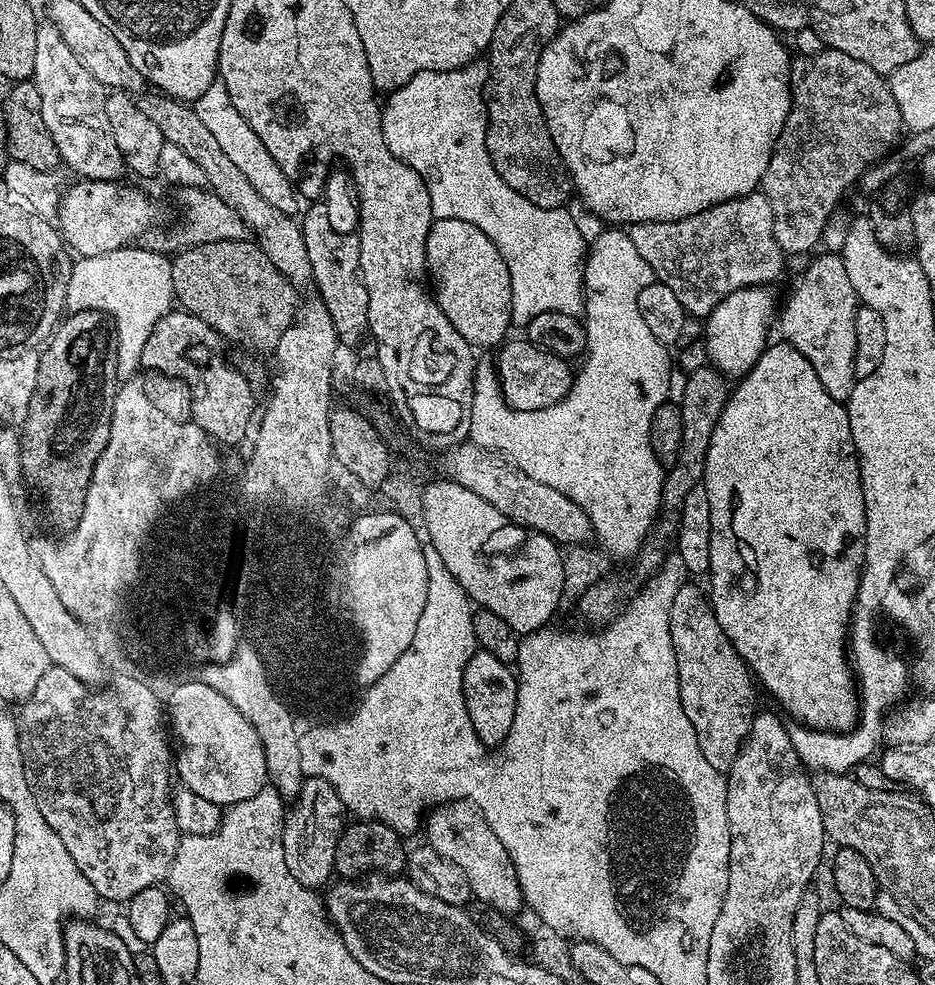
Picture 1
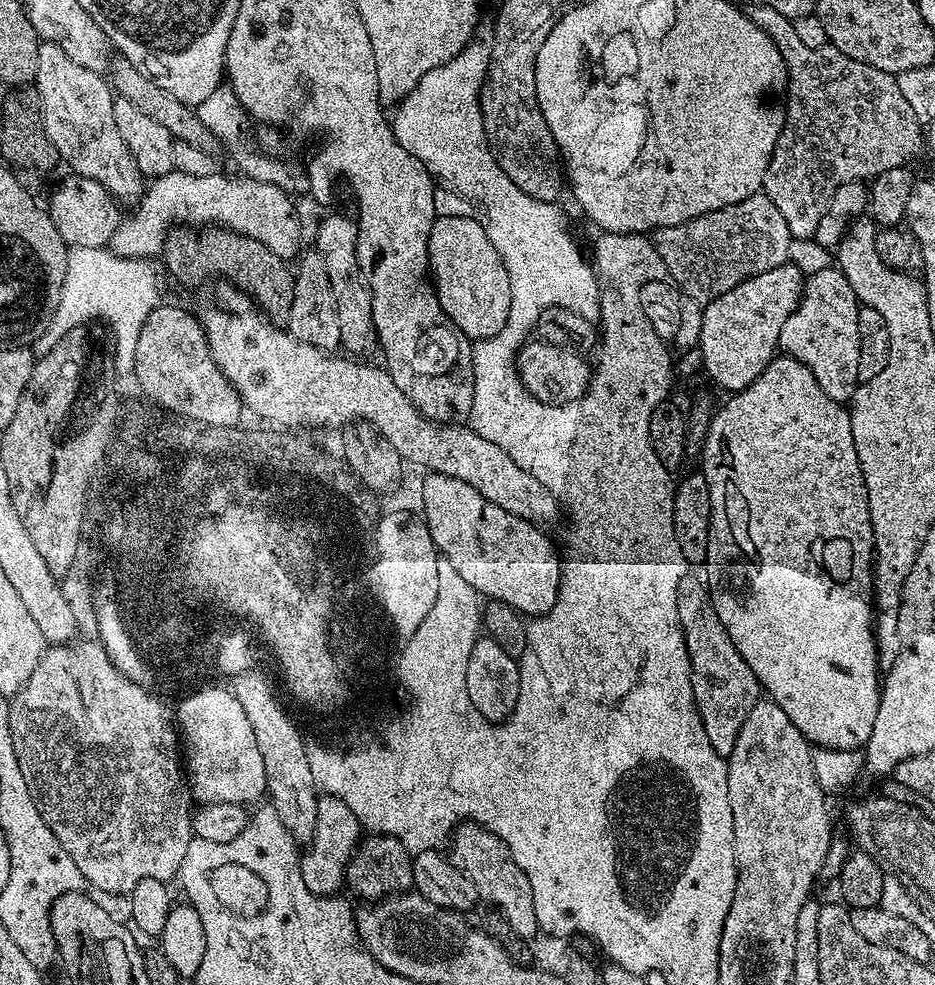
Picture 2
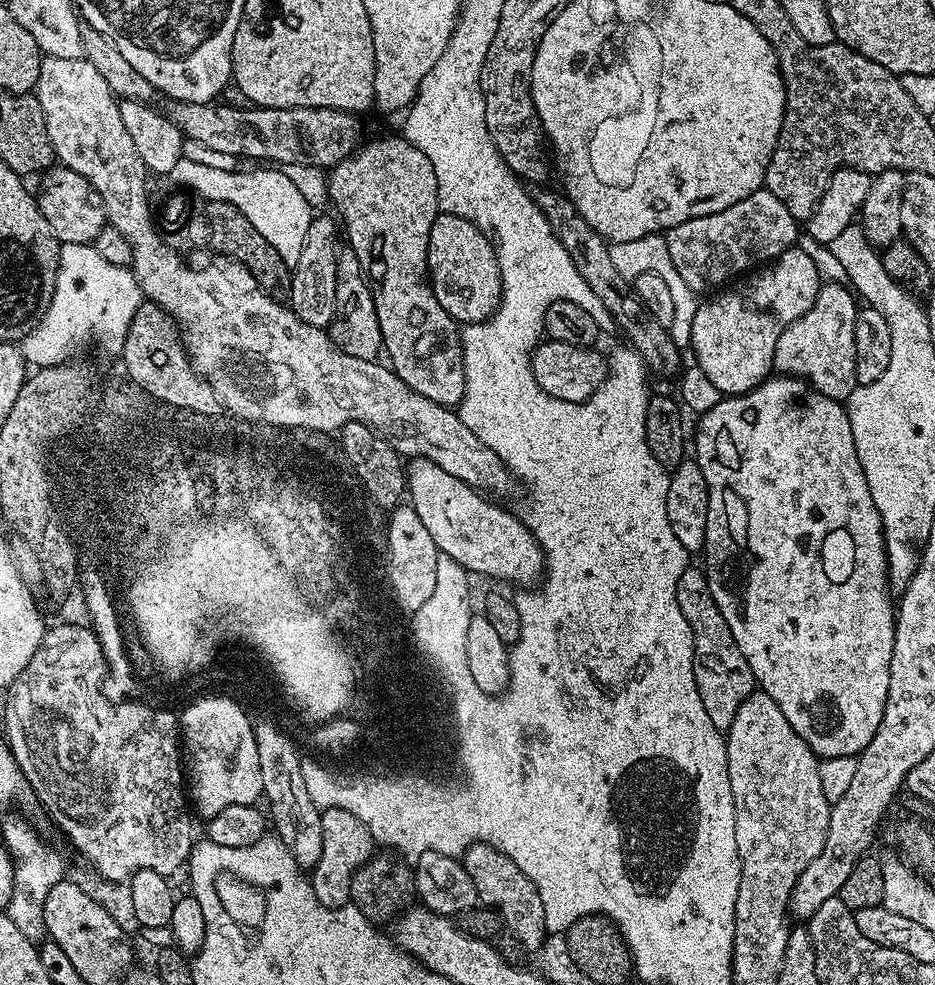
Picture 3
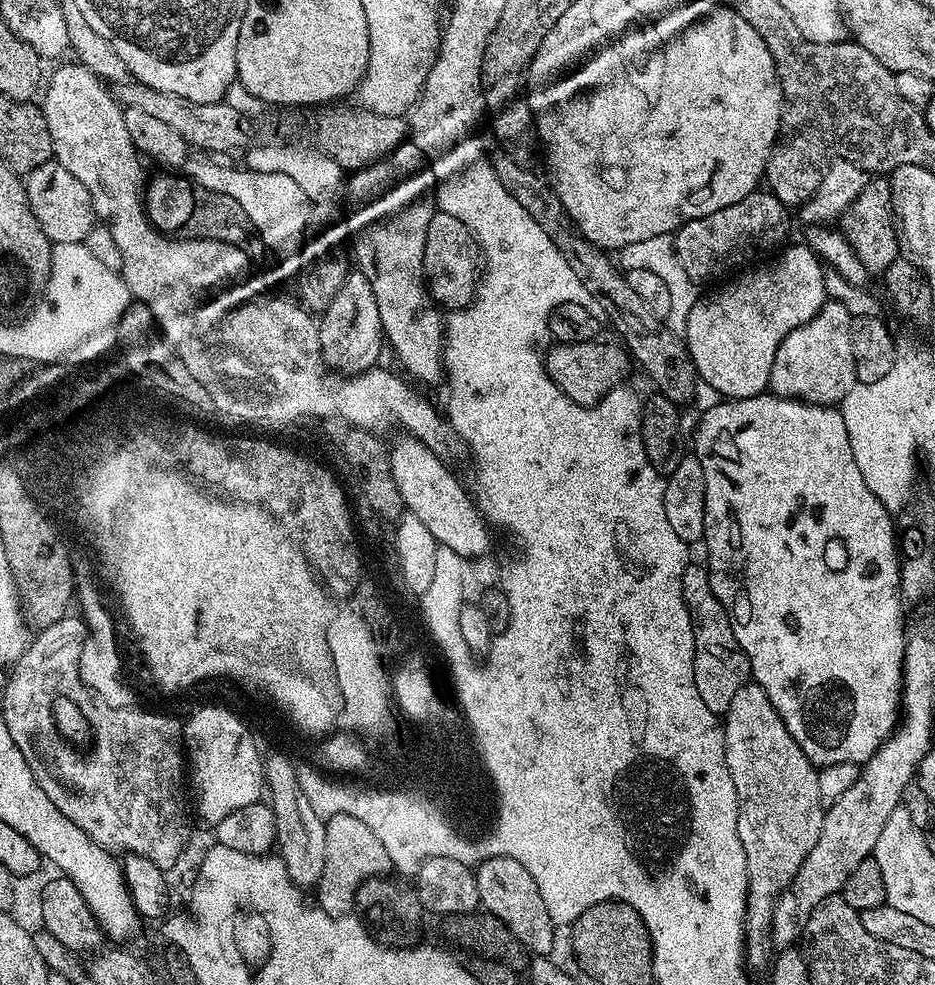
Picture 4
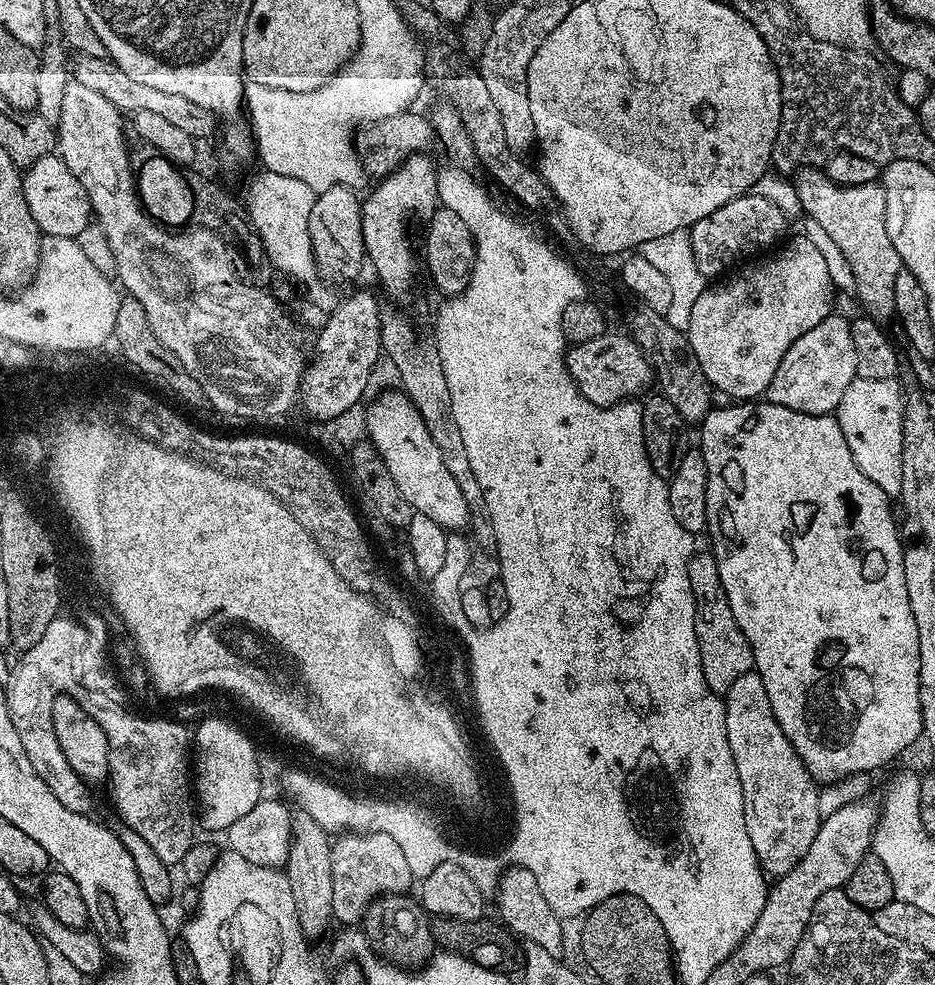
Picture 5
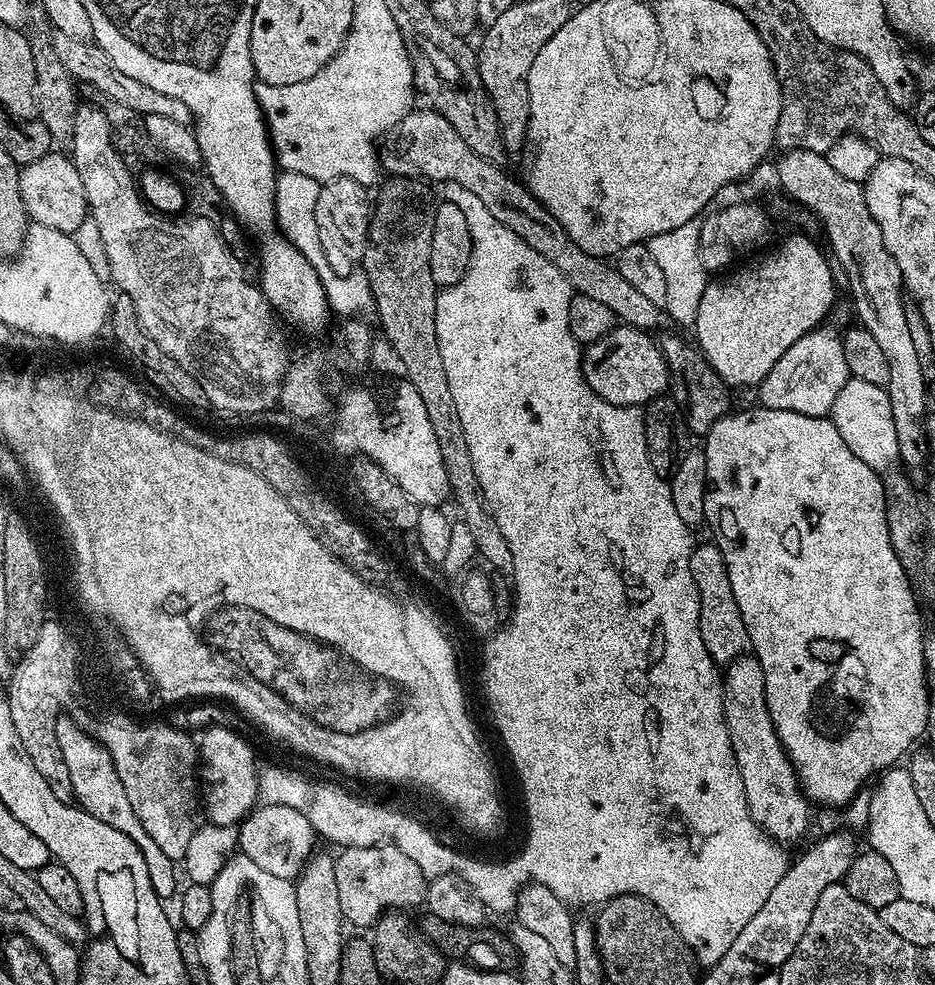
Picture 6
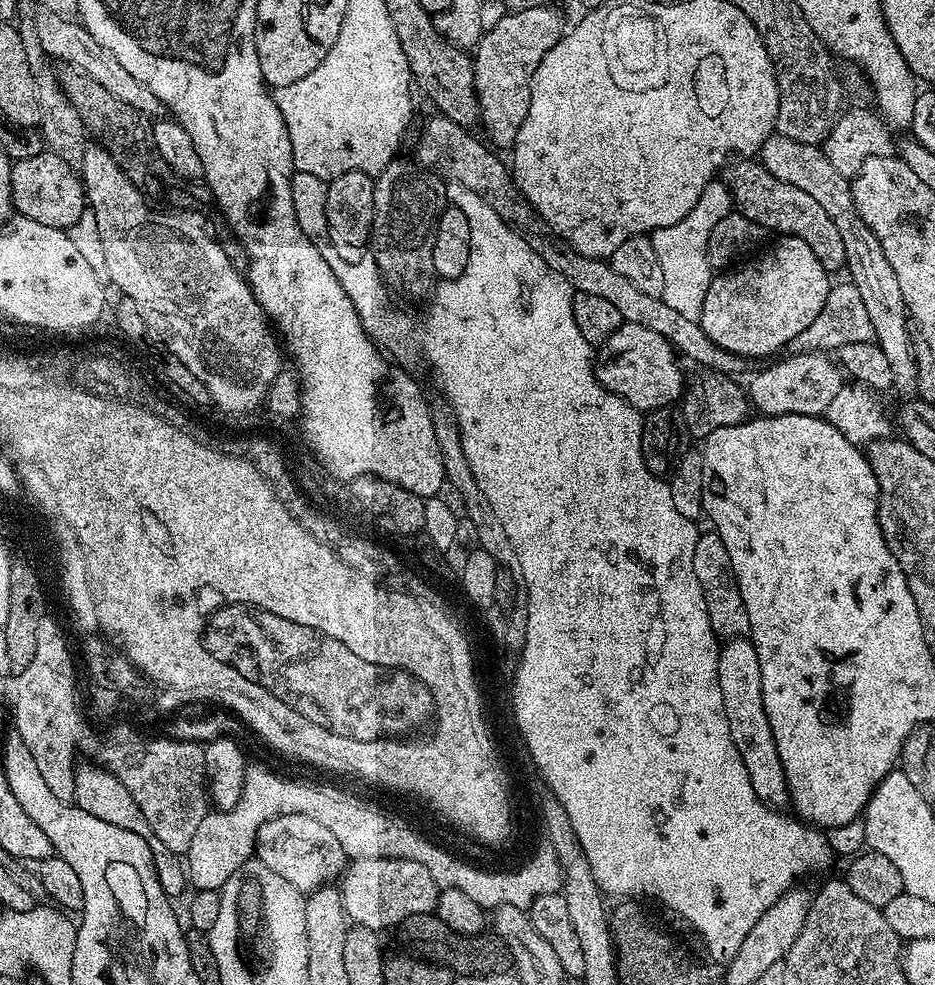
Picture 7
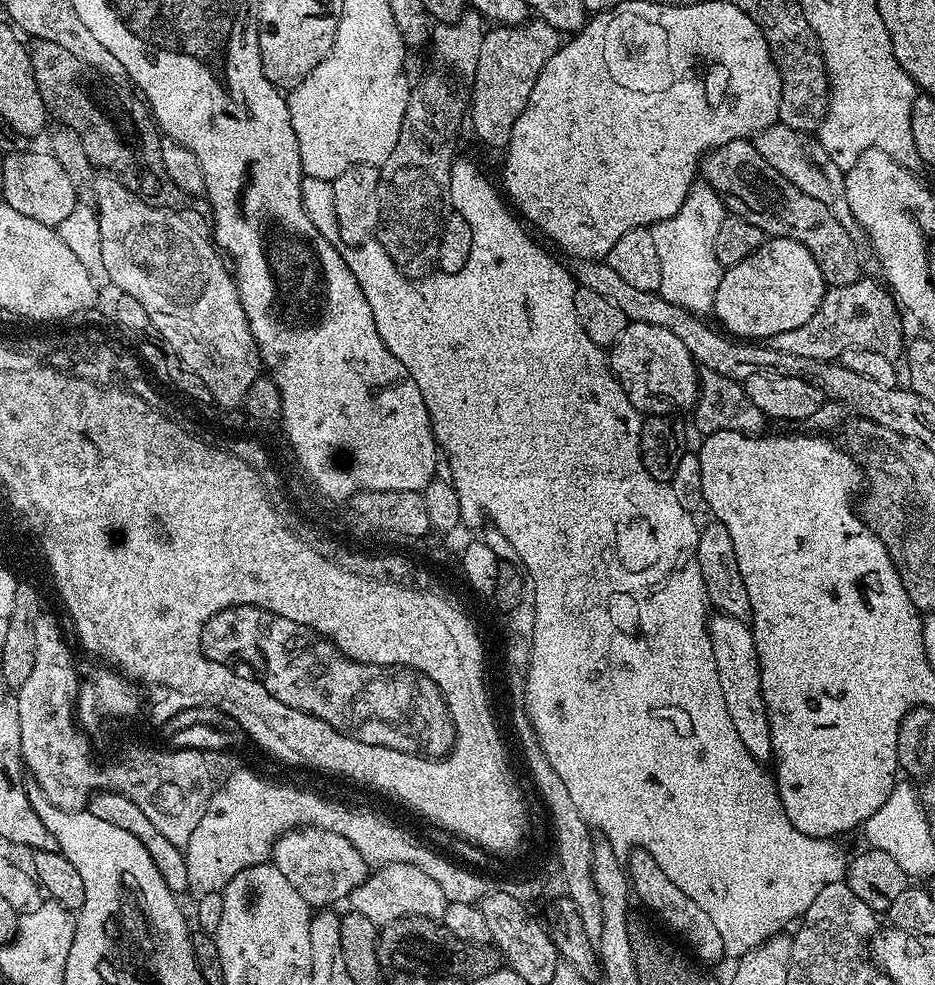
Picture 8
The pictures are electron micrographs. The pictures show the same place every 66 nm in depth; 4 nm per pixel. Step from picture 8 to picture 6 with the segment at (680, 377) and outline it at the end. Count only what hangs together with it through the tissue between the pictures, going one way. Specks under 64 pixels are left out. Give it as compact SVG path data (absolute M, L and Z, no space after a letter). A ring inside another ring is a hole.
M617 326L598 338L598 342L583 349L584 377L598 398L623 408L631 408L649 404L657 396L663 396L669 391L668 367L664 356L660 352L659 343L648 336L651 335L642 328Z

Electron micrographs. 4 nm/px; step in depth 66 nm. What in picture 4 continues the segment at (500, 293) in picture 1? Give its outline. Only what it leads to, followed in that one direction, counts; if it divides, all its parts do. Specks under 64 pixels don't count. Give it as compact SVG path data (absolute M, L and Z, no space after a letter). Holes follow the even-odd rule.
M437 210L426 230L424 251L424 278L433 301L444 310L466 307L476 297L481 275L482 253L476 243L476 235L465 224L458 222L454 214Z

